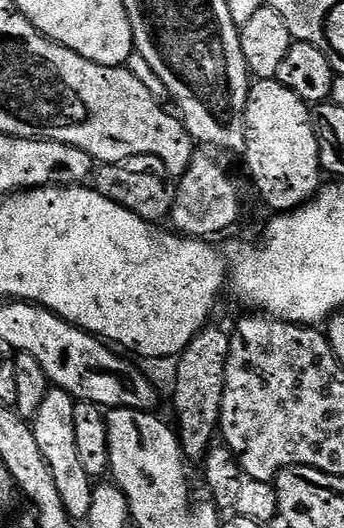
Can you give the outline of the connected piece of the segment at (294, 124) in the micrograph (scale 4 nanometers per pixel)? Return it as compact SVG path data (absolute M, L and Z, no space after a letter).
M276 79L272 81L254 80L249 86L247 111L245 112L245 165L253 176L253 185L261 192L261 197L273 208L274 214L287 213L306 205L317 190L322 188L323 170L319 159L319 143L313 126L310 106L291 87L283 87Z

